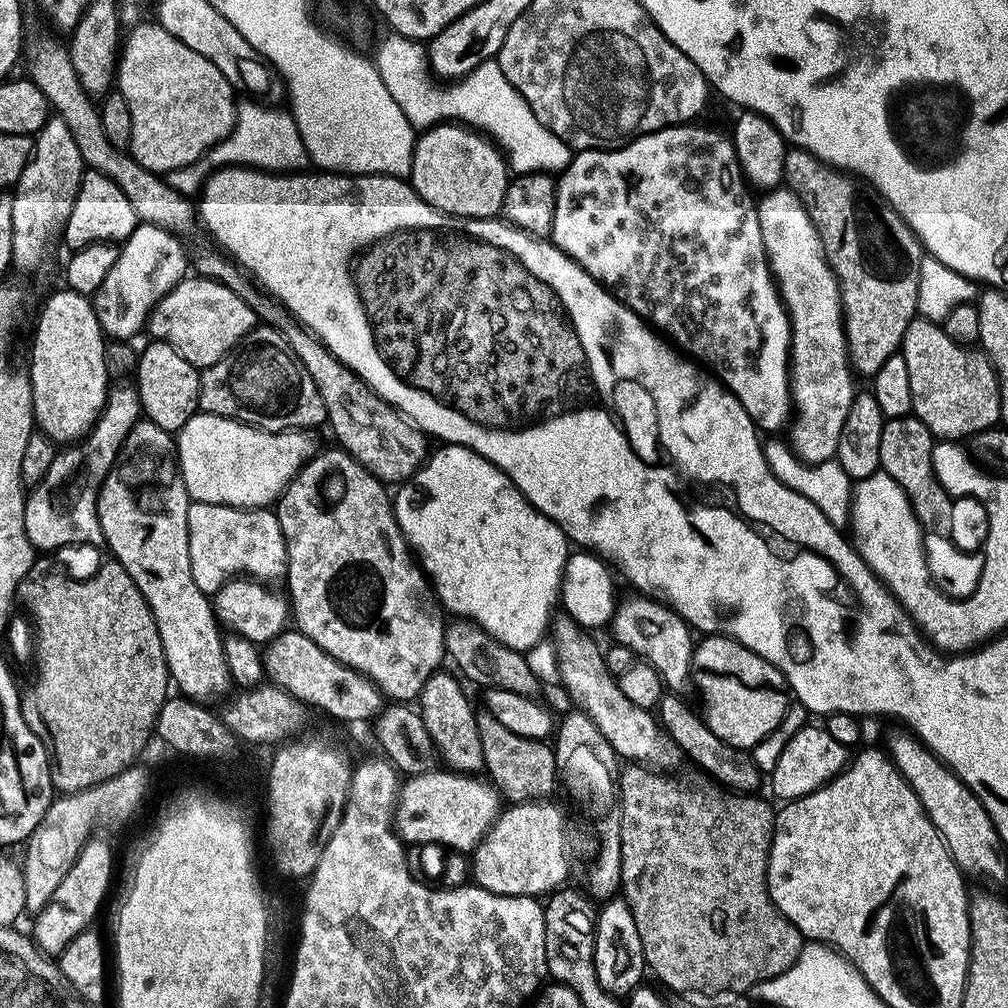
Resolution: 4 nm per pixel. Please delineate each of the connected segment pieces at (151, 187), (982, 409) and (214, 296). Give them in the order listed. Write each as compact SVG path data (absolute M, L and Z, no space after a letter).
M40 32L27 43L26 64L27 60L29 72L27 75L33 84L40 87L51 111L58 114L59 119L66 122L66 126L70 126L70 134L74 134L74 142L78 142L78 150L82 150L85 165L91 171L102 174L110 182L114 182L119 190L126 194L127 201L134 206L140 224L153 224L173 234L185 234L184 232L190 231L198 224L197 205L191 204L180 193L183 191L177 190L167 179L144 169L127 151L110 144L110 140L103 133L101 109L86 94L78 74L74 74L74 62L63 43L60 45L46 33Z
M917 318L906 330L902 355L910 373L912 411L937 441L964 442L1001 423L1000 378L983 351L952 341L937 321Z
M207 278L192 279L184 279L174 291L166 294L166 298L158 301L155 310L148 317L146 328L149 333L152 331L153 341L169 344L174 350L178 350L178 354L182 354L182 358L186 358L186 362L203 370L222 362L222 358L230 355L256 329L258 317L250 305L226 285Z

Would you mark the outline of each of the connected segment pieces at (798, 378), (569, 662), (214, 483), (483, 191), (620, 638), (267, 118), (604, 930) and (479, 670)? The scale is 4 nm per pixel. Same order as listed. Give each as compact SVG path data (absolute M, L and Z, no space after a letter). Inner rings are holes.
M772 190L767 193L765 200L759 201L760 221L762 222L762 236L766 242L768 251L768 265L772 267L772 274L776 278L780 295L784 298L784 307L787 308L789 316L792 317L792 402L794 405L795 416L790 424L790 447L797 456L807 464L815 465L830 463L836 460L836 451L842 442L842 430L846 430L846 418L850 418L850 410L854 406L858 389L856 389L857 377L854 375L854 369L848 350L848 335L844 332L844 300L840 296L840 279L832 272L831 266L828 265L828 257L824 255L824 242L820 236L816 223L813 222L811 214L808 213L800 197L791 190Z
M560 615L555 617L554 623L551 625L550 640L556 645L556 656L560 659L560 684L572 695L573 702L577 704L575 707L593 720L594 726L601 732L602 737L606 738L608 746L613 749L621 761L622 759L628 760L624 762L645 766L652 771L661 771L662 766L672 765L674 762L672 743L667 733L661 728L657 717L651 711L636 708L635 704L626 698L620 689L617 677L608 672L608 662L602 648L600 652L599 646L588 637L591 635L581 628L578 622L574 622L571 616Z
M197 414L178 433L180 475L195 503L268 510L318 454L312 436L308 430L263 432L230 418Z
M455 122L437 124L427 129L417 139L412 155L412 189L419 194L431 208L456 216L460 220L495 220L504 211L506 194L510 183L510 167L499 147L487 135Z
M632 594L632 597L630 597L629 600L625 602L625 604L623 601L623 603L617 607L616 616L610 625L610 632L613 632L613 634L616 635L616 639L614 640L617 645L629 647L637 657L643 658L649 665L651 665L651 667L656 669L663 680L665 689L667 689L669 693L684 694L684 691L686 691L687 688L690 688L690 685L692 684L692 659L696 653L697 641L695 639L692 640L692 636L694 637L693 629L690 627L690 625L688 625L688 623L686 623L686 621L684 621L684 619L682 619L680 615L677 614L675 610L673 610L673 608L668 607L667 604L661 604L660 601L651 599L643 594Z
M264 102L244 103L239 105L233 132L211 150L210 159L216 166L247 166L273 174L303 173L310 161L306 142L302 142L302 134L291 111L279 112L276 109L279 107L269 106Z
M617 898L607 901L601 907L596 920L594 964L599 985L614 997L629 997L643 985L643 978L648 972L642 938L633 911L627 900Z
M457 619L446 628L446 656L460 667L459 675L465 681L473 680L476 684L484 684L502 690L510 690L514 694L522 694L533 698L539 697L542 685L537 680L534 670L530 670L527 655L507 648L505 644L492 639L489 632L482 631L471 620ZM456 623L456 624L452 624ZM468 679L468 680L467 680Z

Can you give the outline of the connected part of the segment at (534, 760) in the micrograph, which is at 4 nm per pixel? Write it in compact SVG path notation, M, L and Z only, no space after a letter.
M487 710L476 717L478 734L482 738L482 754L484 767L491 783L499 790L505 801L513 805L530 804L539 801L551 801L556 786L561 783L555 751L547 743L530 738L522 738L514 734L514 730L506 730L498 718L494 718Z

